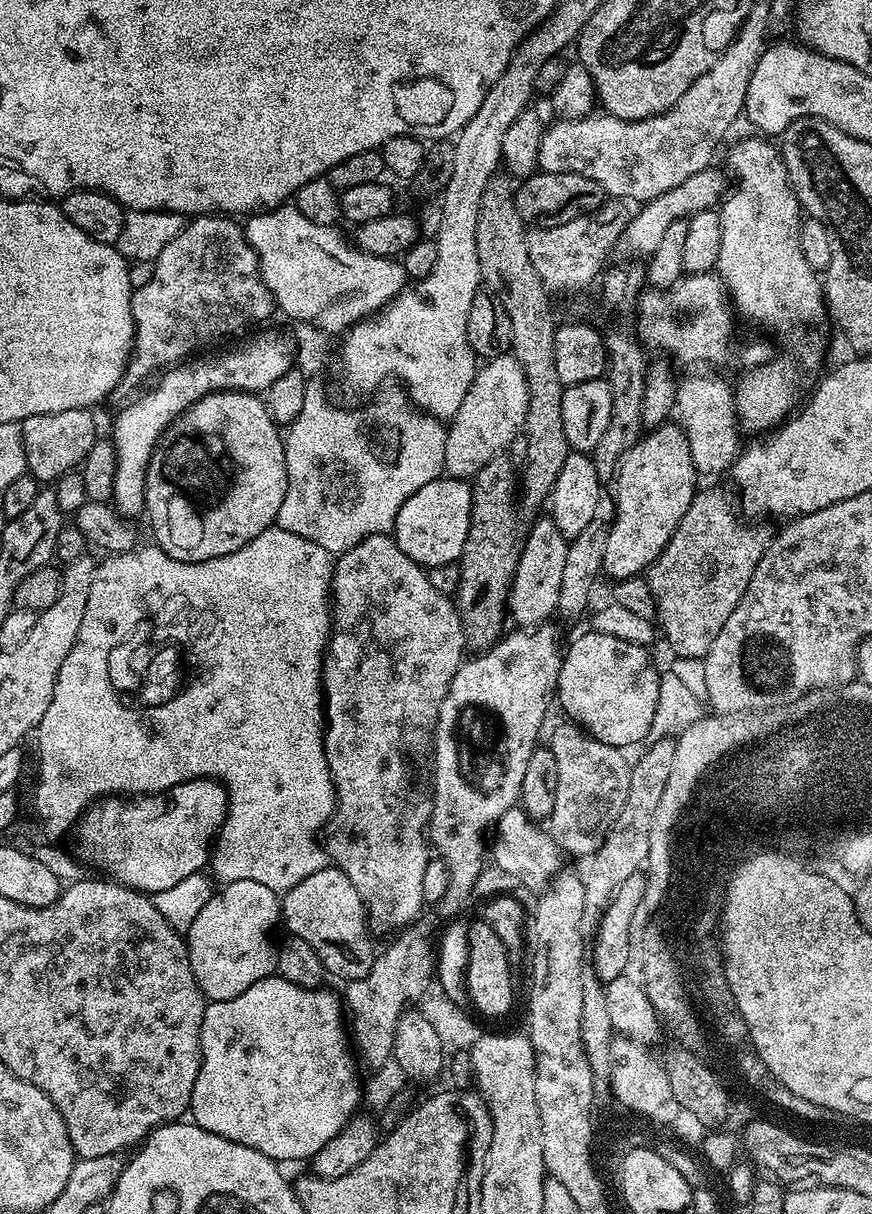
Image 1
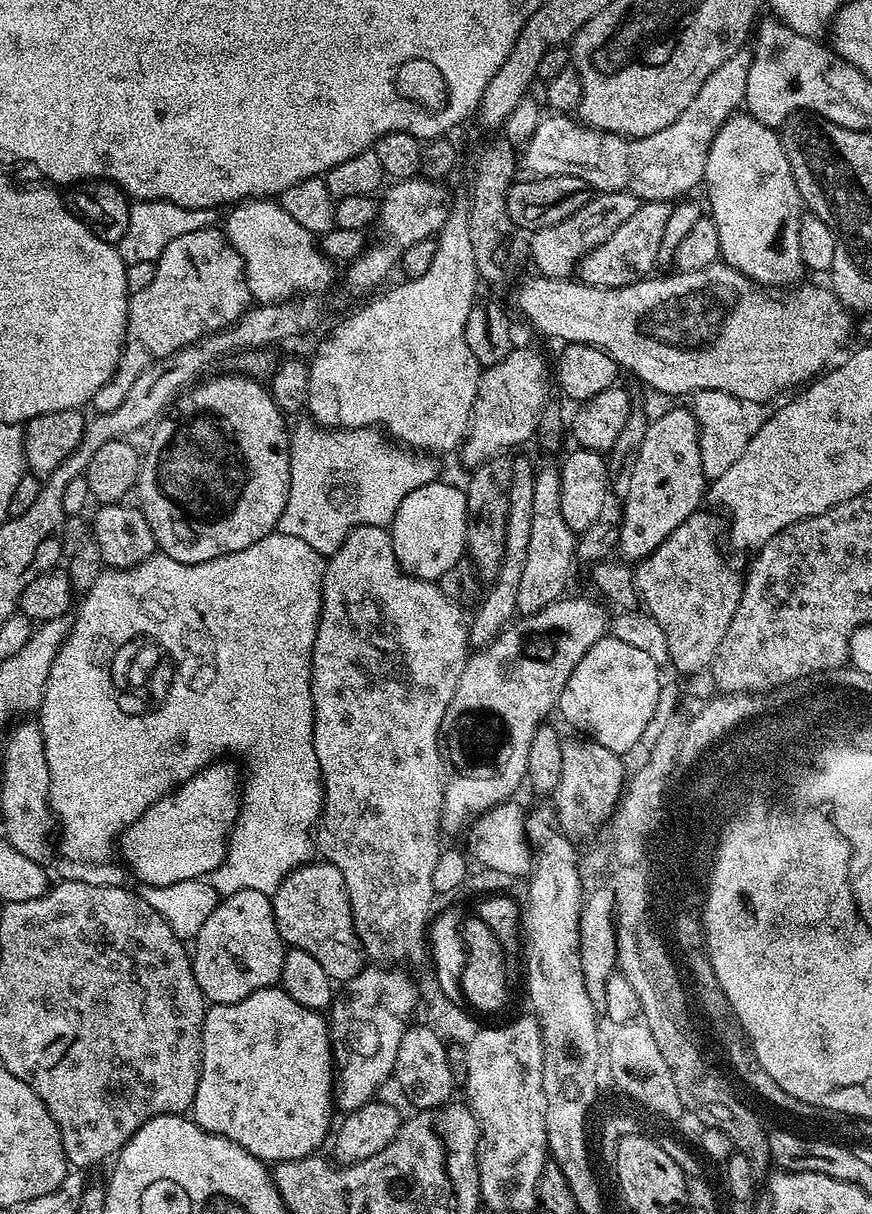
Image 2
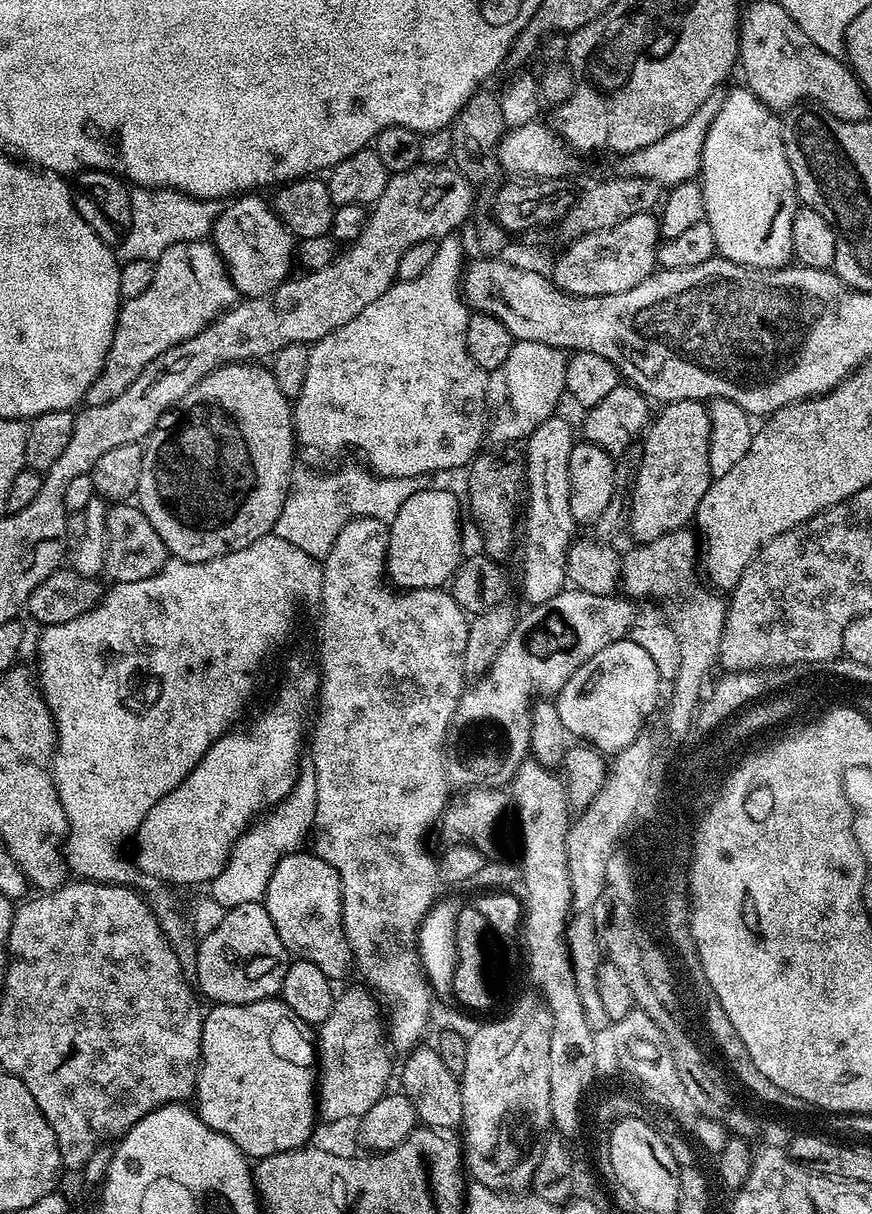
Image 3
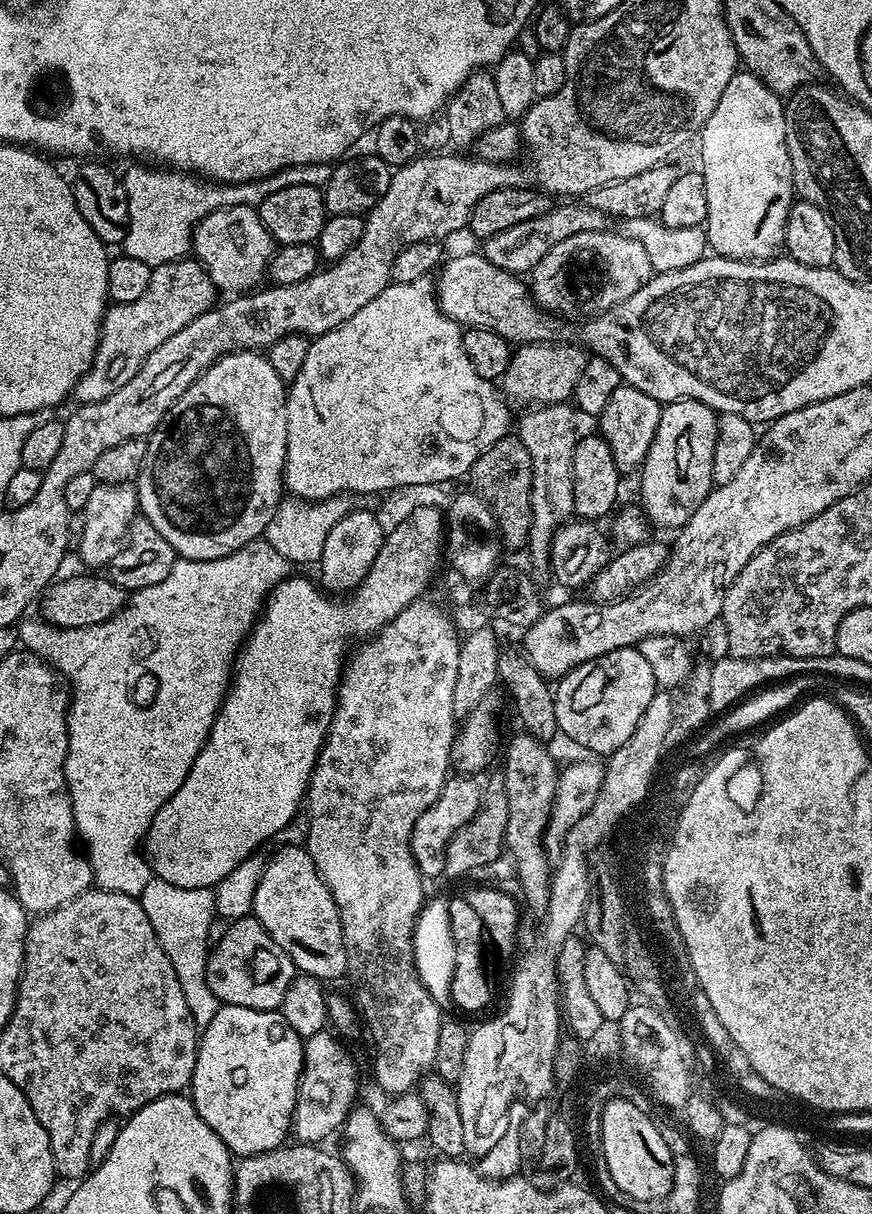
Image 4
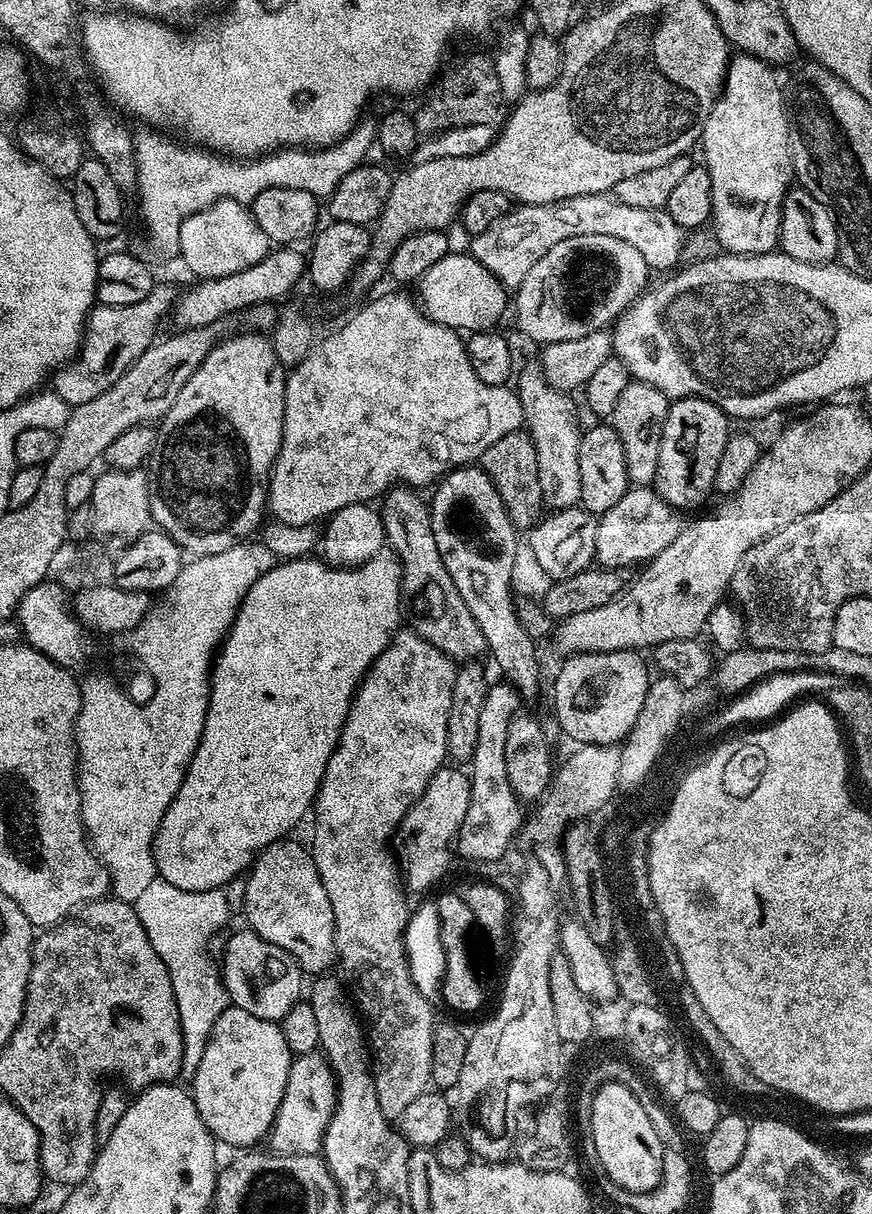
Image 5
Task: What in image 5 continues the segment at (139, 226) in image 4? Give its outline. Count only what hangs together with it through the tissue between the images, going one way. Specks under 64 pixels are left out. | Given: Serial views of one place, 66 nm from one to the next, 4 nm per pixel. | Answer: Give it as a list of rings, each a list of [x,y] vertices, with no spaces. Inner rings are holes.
[[[361,122],[356,129],[344,140],[319,150],[301,150],[285,148],[259,158],[229,158],[217,154],[203,146],[187,146],[183,148],[176,140],[167,140],[165,133],[153,130],[151,127],[141,127],[141,132],[135,133],[136,142],[136,188],[140,192],[140,216],[144,219],[144,228],[148,231],[148,244],[160,256],[180,255],[180,231],[182,221],[190,214],[198,214],[198,210],[206,210],[220,200],[238,200],[251,202],[262,190],[271,187],[290,187],[291,189],[306,190],[319,198],[327,198],[350,172],[360,164],[365,163],[367,154],[374,148],[376,139],[376,124]]]

